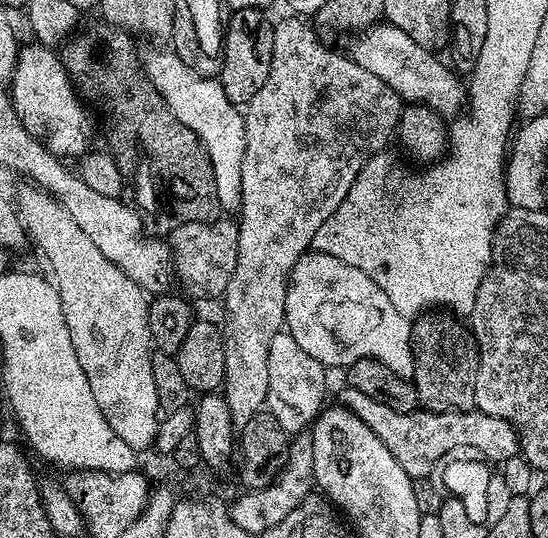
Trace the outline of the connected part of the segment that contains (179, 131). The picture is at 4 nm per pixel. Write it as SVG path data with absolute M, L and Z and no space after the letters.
M99 23L90 24L86 29L83 27L61 49L60 59L83 101L91 105L99 104L102 108L110 108L109 147L119 148L122 152L135 152L136 155L142 156L143 164L138 164L134 168L134 180L138 183L139 194L142 195L136 201L137 207L144 212L146 208L147 217L155 215L153 231L158 234L169 234L173 228L179 228L182 224L213 221L219 215L220 209L216 194L216 178L212 174L212 162L208 158L206 148L200 142L200 138L196 138L196 134L192 134L192 130L188 130L188 126L184 126L184 122L180 122L180 118L172 114L164 98L160 98L156 86L152 86L152 82L146 77L140 52L138 56L138 50L134 46L135 37L114 24Z

